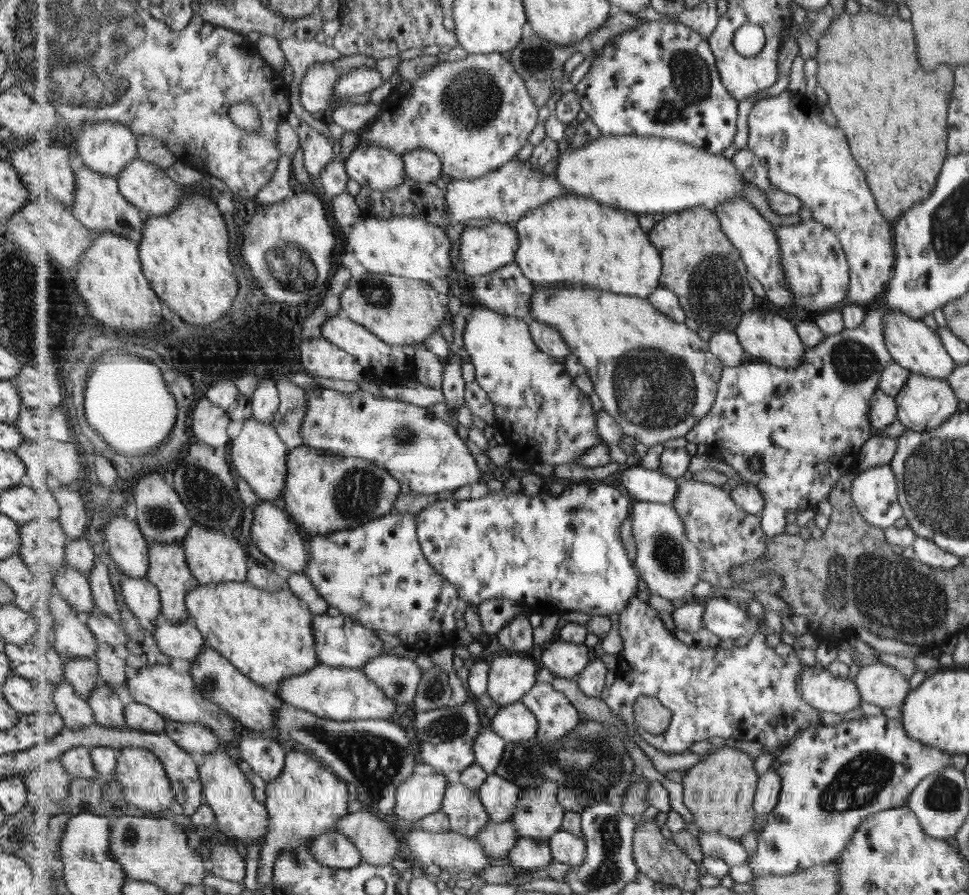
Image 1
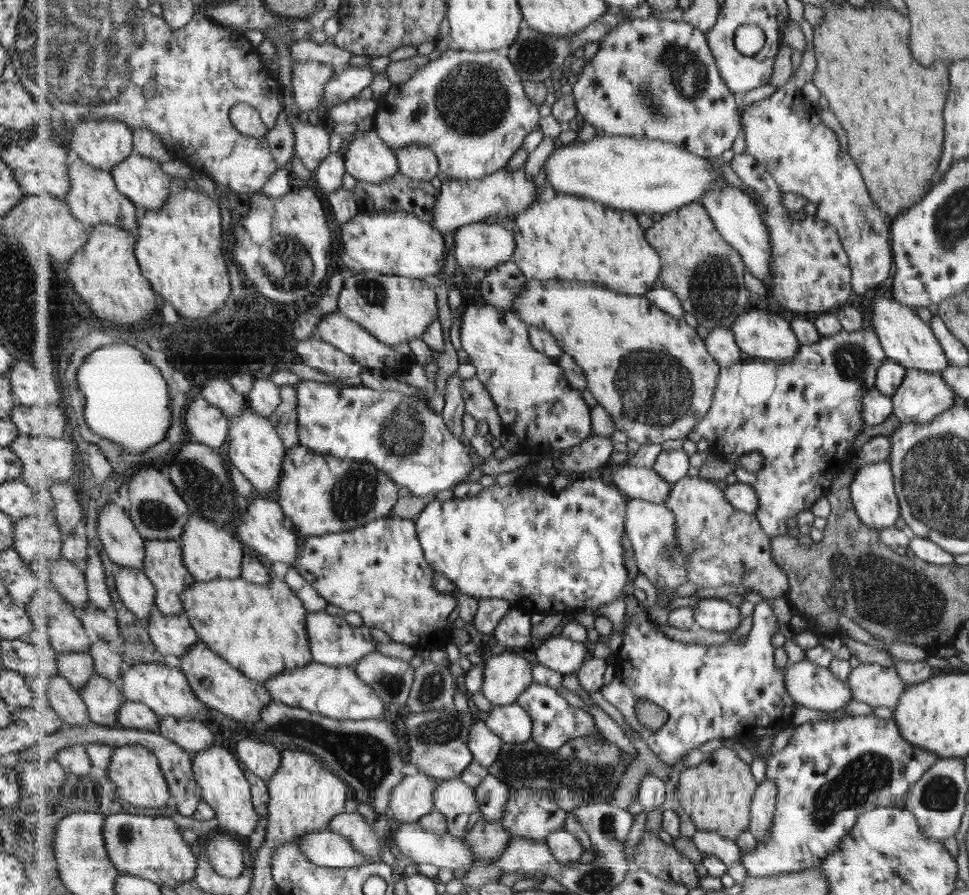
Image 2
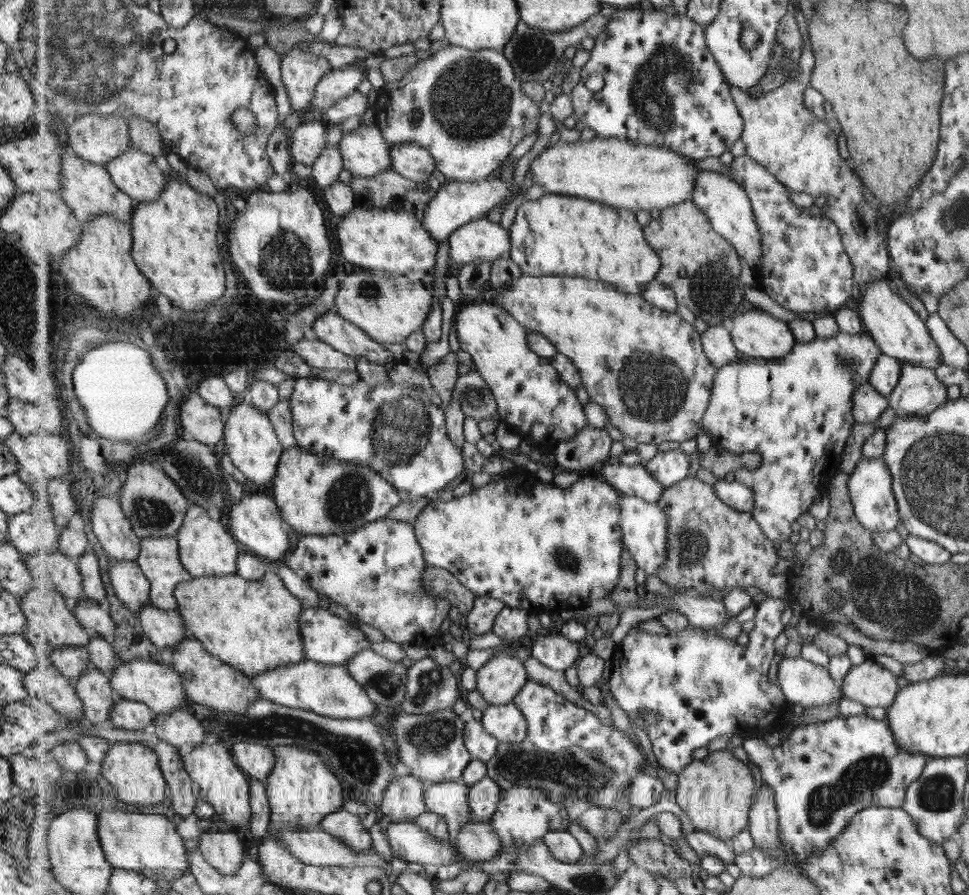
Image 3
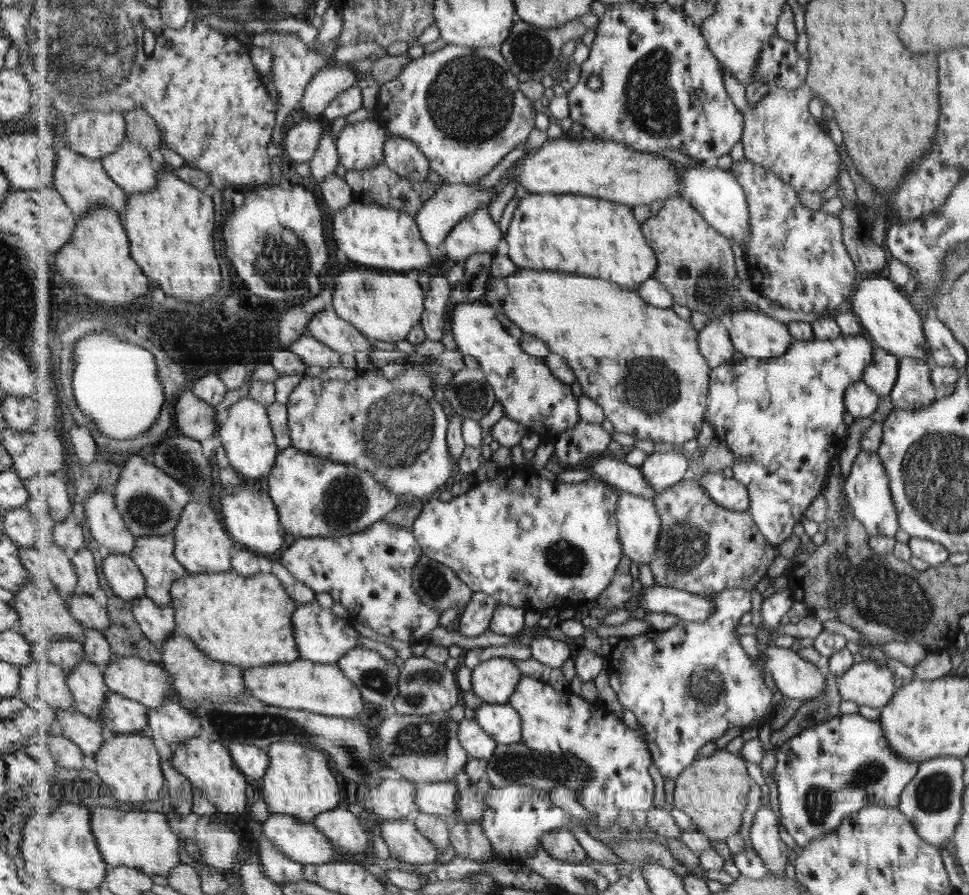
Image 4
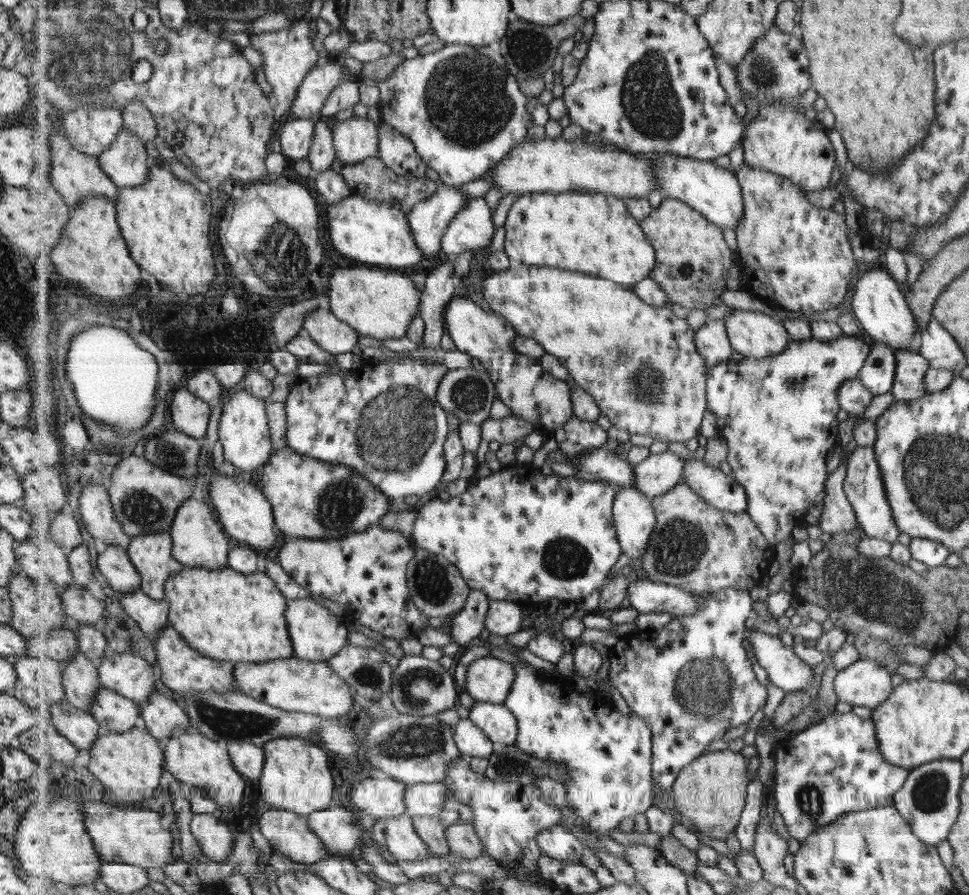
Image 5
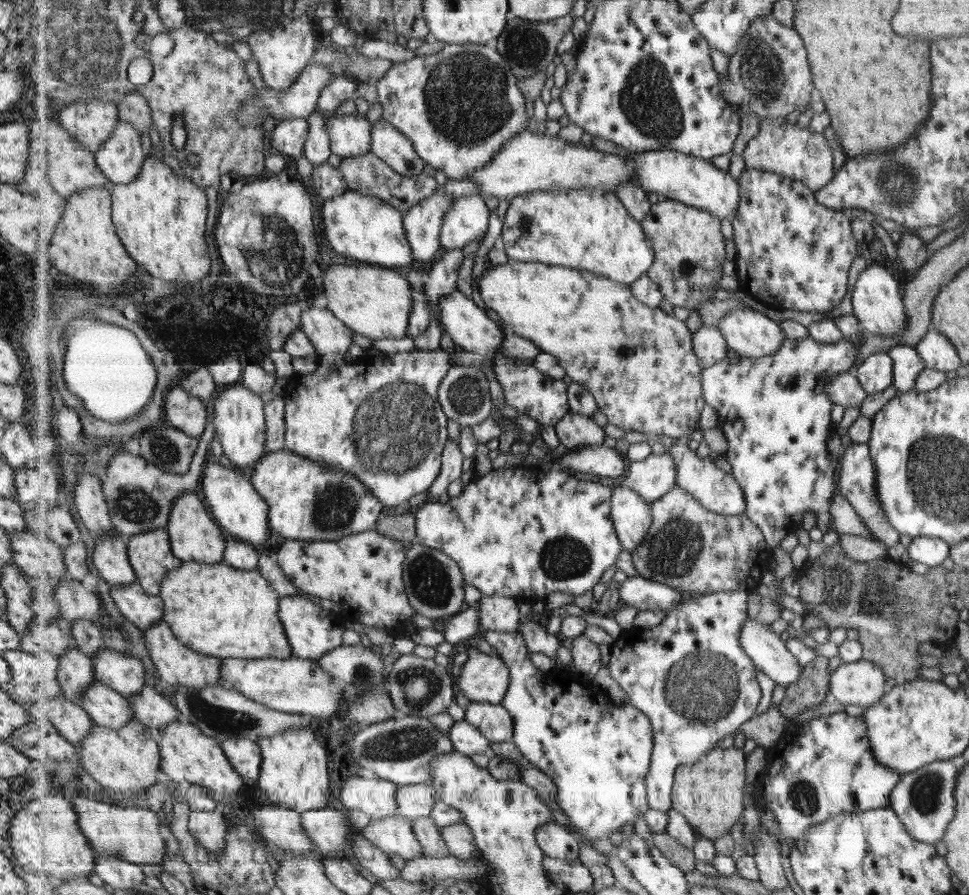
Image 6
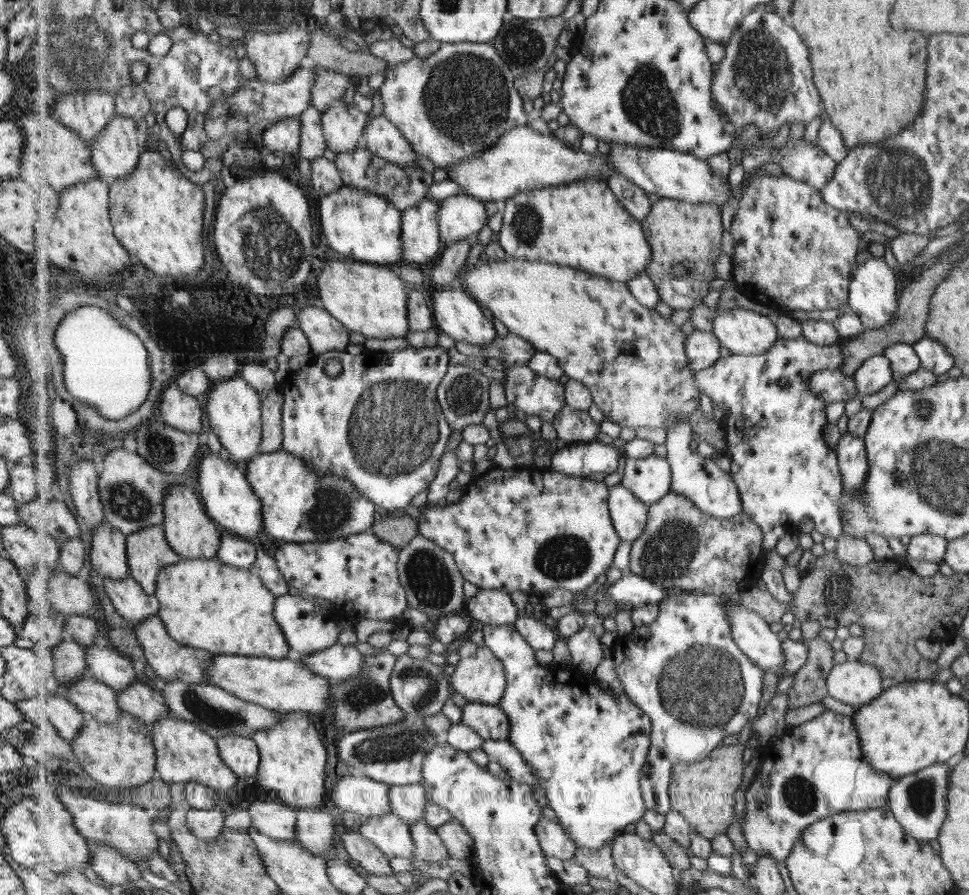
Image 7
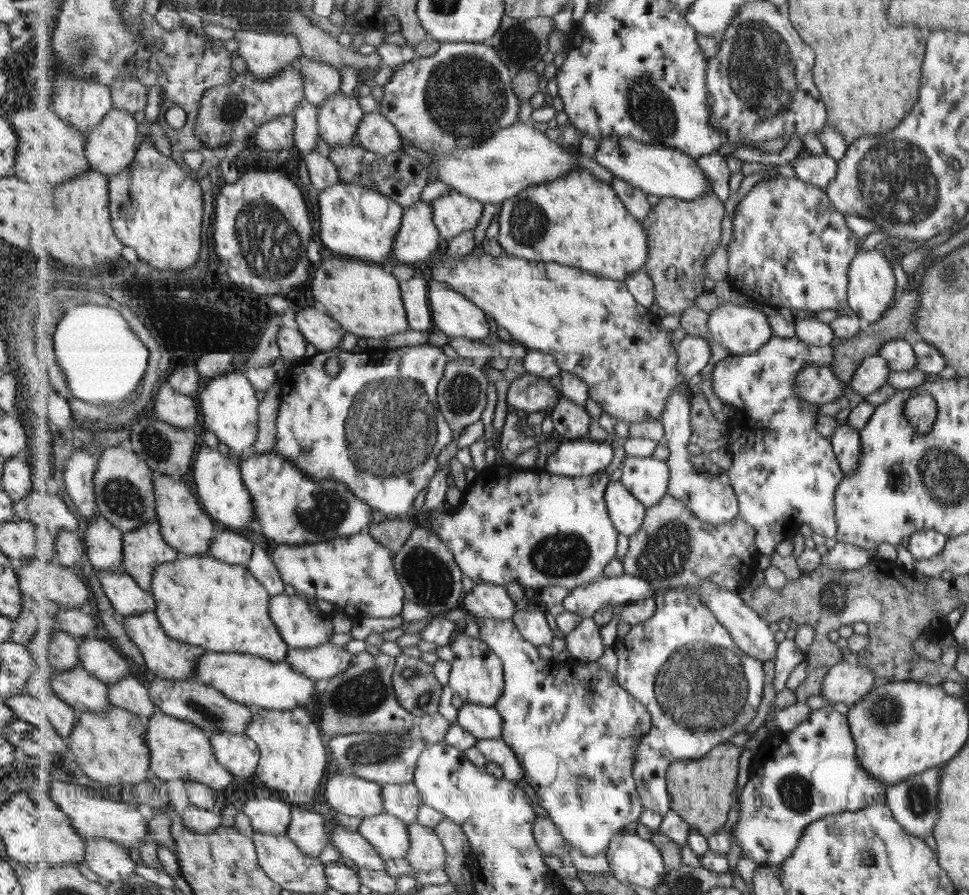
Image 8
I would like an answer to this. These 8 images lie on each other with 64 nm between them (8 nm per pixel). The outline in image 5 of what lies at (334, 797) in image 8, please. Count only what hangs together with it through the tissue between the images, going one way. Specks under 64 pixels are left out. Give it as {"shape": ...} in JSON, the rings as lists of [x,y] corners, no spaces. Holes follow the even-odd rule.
{"shape":[[[389,776],[367,777],[355,783],[350,790],[350,800],[357,811],[367,812],[375,819],[400,817],[407,813],[405,791],[408,787],[401,780]]]}

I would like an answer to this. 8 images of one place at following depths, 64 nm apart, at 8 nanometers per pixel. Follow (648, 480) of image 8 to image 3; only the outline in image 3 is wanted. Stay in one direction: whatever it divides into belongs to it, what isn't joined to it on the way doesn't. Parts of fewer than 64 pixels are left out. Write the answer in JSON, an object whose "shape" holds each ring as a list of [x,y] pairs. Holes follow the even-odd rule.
{"shape":[[[661,448],[645,466],[665,489],[673,487],[685,478],[690,477],[689,455],[680,449],[668,451]]]}

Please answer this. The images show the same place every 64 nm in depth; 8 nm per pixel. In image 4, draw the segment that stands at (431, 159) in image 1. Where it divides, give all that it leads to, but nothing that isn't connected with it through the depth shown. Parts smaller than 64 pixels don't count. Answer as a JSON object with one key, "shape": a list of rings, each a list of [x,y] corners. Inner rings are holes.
{"shape":[[[386,128],[384,146],[386,159],[384,162],[387,163],[387,166],[408,179],[414,181],[427,180],[427,174],[432,168],[424,152],[421,152],[412,140],[392,137],[387,131]]]}

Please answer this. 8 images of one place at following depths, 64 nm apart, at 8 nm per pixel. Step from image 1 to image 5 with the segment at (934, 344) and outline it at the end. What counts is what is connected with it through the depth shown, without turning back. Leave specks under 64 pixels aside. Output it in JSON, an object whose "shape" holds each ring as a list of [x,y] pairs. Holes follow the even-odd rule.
{"shape":[[[879,268],[870,269],[858,280],[854,288],[851,305],[865,335],[872,338],[876,344],[890,348],[894,354],[895,350],[919,353],[915,316],[912,315],[907,301],[903,300],[903,294],[897,292],[895,280],[891,280],[889,274]]]}

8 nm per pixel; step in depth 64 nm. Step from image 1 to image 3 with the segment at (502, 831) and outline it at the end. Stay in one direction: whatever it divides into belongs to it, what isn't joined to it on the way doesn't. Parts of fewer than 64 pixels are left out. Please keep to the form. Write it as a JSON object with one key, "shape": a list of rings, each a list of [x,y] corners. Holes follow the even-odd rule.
{"shape":[[[469,823],[457,834],[458,851],[469,861],[493,860],[503,850],[501,837],[489,823]]]}

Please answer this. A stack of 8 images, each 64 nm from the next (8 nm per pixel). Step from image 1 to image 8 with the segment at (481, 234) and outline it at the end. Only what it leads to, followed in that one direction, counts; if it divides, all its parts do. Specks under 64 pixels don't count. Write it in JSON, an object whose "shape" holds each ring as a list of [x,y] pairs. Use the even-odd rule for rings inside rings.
{"shape":[[[449,191],[432,200],[435,222],[444,243],[453,241],[463,232],[474,230],[483,216],[483,204],[457,191]]]}

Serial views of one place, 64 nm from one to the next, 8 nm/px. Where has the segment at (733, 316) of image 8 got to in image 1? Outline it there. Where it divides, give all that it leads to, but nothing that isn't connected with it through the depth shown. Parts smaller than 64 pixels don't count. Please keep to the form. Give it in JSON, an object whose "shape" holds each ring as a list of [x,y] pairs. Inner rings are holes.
{"shape":[[[751,312],[745,315],[735,333],[739,336],[739,341],[743,345],[743,349],[757,358],[761,358],[763,362],[780,366],[781,368],[795,368],[802,363],[802,358],[807,347],[801,341],[796,325],[783,318],[783,316],[773,314],[759,314]]]}

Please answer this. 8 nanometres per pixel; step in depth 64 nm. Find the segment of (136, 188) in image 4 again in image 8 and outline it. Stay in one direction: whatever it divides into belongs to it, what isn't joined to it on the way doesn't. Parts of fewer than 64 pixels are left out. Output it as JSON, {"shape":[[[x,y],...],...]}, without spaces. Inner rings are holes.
{"shape":[[[113,107],[104,119],[86,134],[86,155],[90,166],[108,177],[123,172],[134,160],[141,141],[139,126],[132,112],[125,109]]]}

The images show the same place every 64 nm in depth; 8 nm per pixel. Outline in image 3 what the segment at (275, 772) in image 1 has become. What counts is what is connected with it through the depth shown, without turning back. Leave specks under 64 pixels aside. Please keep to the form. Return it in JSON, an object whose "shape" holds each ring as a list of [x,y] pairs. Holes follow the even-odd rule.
{"shape":[[[238,743],[231,752],[241,770],[257,779],[265,780],[277,764],[274,748],[261,743]]]}

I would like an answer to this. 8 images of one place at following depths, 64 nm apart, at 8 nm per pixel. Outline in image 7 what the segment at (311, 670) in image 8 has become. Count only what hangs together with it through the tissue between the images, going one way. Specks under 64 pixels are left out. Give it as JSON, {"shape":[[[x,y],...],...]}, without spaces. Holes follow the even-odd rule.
{"shape":[[[335,643],[325,650],[308,655],[293,655],[300,662],[304,662],[315,674],[341,684],[351,676],[360,675],[364,667],[365,655],[355,649],[353,645]]]}

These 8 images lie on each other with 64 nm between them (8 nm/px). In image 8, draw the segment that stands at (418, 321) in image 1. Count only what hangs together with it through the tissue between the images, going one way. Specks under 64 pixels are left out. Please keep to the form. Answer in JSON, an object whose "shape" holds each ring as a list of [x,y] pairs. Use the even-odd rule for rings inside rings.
{"shape":[[[355,258],[325,260],[312,281],[313,297],[325,306],[347,333],[359,337],[382,338],[407,332],[410,322],[401,300],[401,282],[371,261]]]}

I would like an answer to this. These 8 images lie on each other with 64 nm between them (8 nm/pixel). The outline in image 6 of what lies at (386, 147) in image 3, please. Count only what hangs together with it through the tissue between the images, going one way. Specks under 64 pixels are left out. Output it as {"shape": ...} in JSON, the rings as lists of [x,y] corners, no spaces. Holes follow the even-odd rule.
{"shape":[[[356,110],[350,114],[326,115],[332,152],[343,159],[372,151],[372,128],[369,120]]]}

